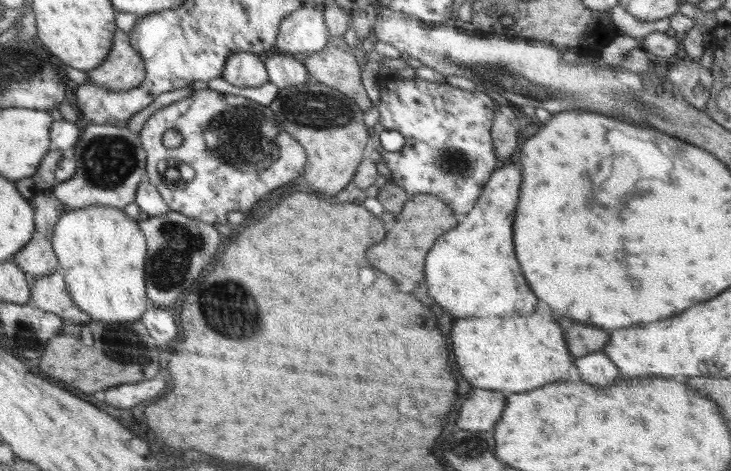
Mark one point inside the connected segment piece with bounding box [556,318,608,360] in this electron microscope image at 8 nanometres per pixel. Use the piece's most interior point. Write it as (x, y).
(581, 339)

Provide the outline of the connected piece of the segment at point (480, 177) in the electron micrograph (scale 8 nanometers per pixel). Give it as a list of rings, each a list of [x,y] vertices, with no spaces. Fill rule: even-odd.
[[[392,75],[391,77],[377,76],[380,90],[380,104],[378,104],[378,122],[372,128],[371,140],[374,148],[380,153],[380,160],[392,171],[393,184],[403,188],[409,196],[420,193],[437,196],[443,200],[461,218],[466,216],[476,204],[485,184],[495,172],[496,151],[492,143],[491,126],[498,104],[486,95],[483,89],[466,90],[456,88],[449,83],[426,81],[420,75],[405,79]],[[382,130],[400,131],[404,135],[404,148],[398,152],[386,152],[380,142],[378,134]]]

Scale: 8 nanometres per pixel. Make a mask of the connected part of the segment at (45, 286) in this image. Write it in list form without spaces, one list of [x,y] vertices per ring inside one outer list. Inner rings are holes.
[[[61,271],[36,277],[30,292],[30,302],[40,310],[52,312],[74,324],[92,320],[88,313],[74,304],[74,299],[66,290],[66,281]]]

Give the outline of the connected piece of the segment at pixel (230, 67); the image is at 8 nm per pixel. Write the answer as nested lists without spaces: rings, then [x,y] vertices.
[[[242,51],[228,57],[222,77],[239,87],[257,87],[269,81],[263,57]]]

